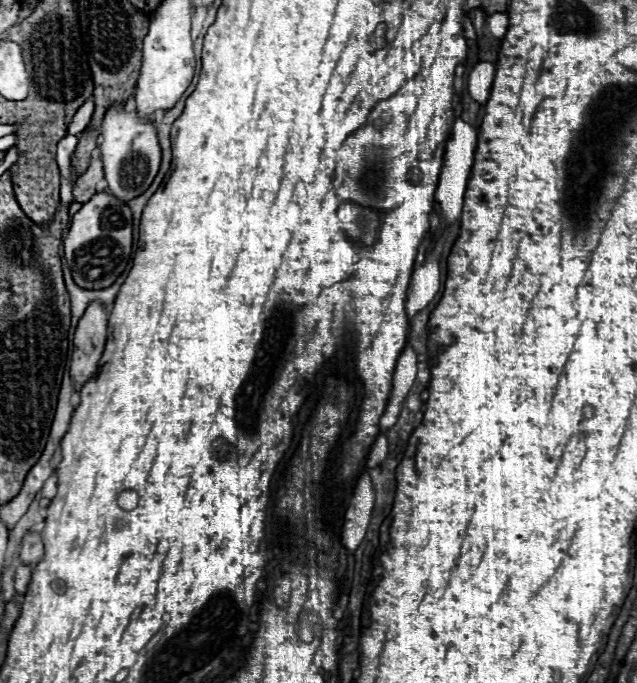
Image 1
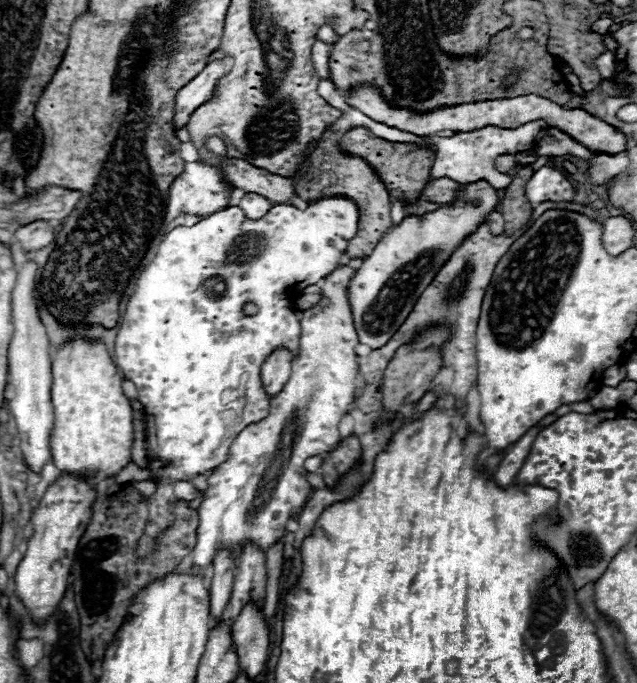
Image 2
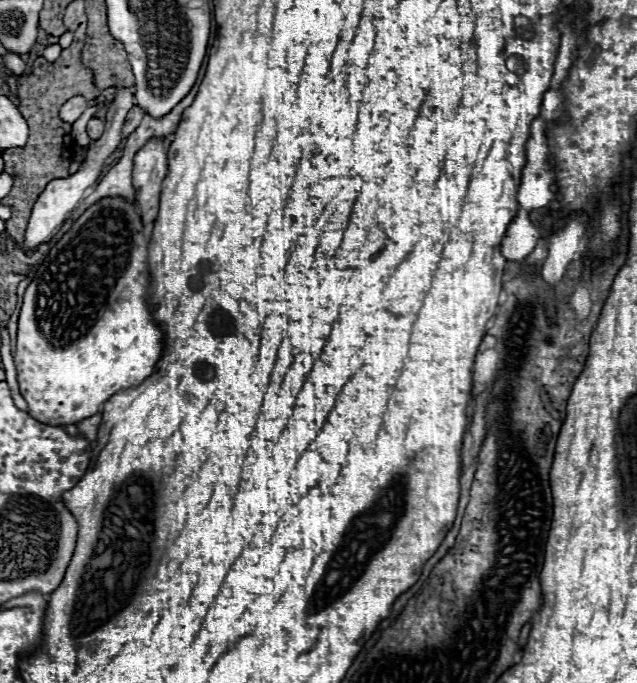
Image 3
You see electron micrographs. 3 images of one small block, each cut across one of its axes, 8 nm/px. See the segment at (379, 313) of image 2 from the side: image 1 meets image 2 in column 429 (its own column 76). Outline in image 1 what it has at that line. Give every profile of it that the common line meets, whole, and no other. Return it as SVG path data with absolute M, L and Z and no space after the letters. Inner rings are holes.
M108 192L94 194L74 214L72 226L64 240L64 258L76 286L84 290L102 290L116 282L126 270L132 254L132 214L130 206L114 200Z

